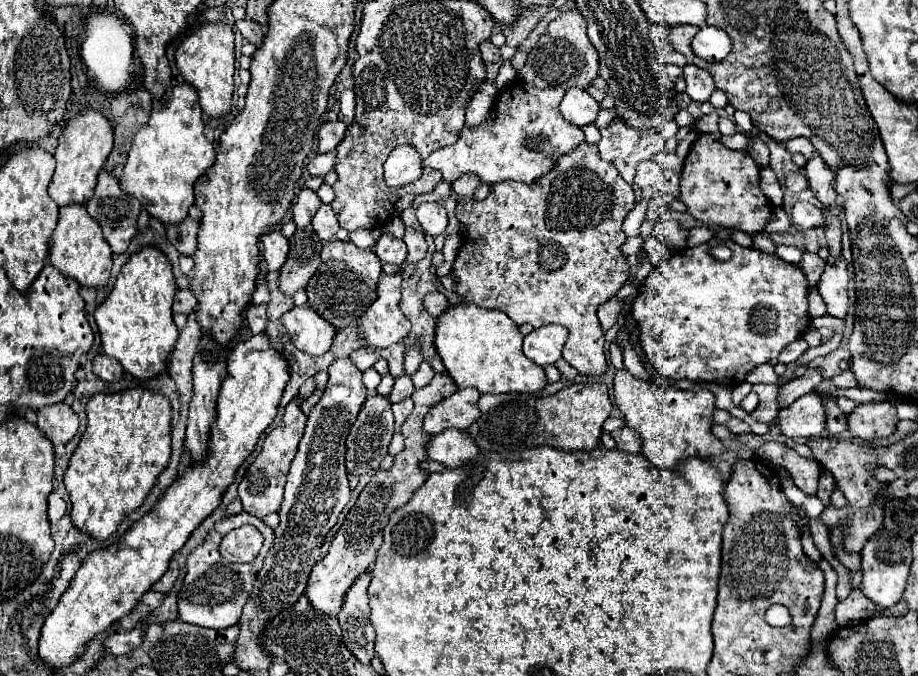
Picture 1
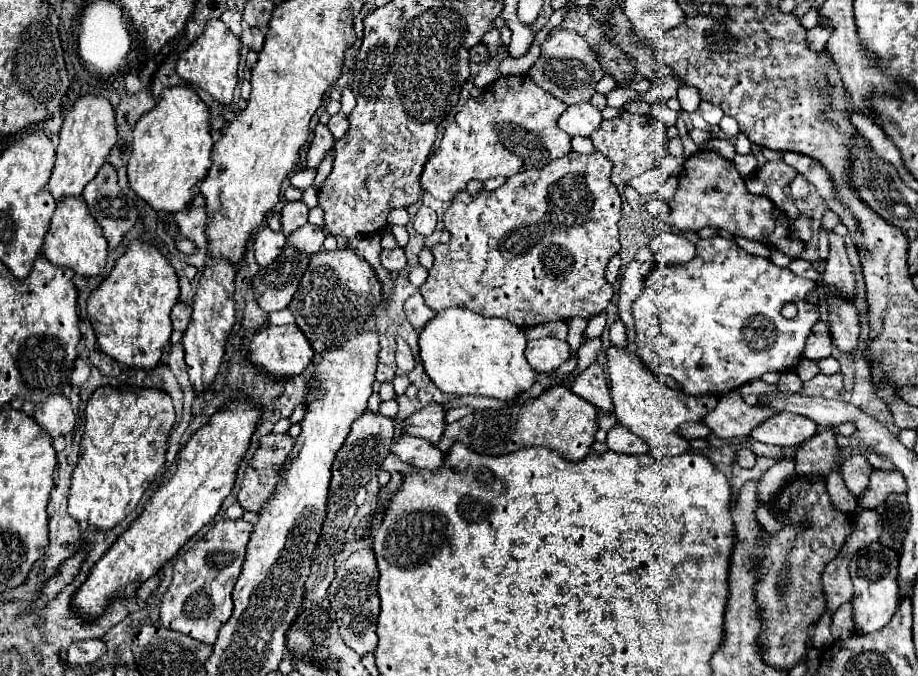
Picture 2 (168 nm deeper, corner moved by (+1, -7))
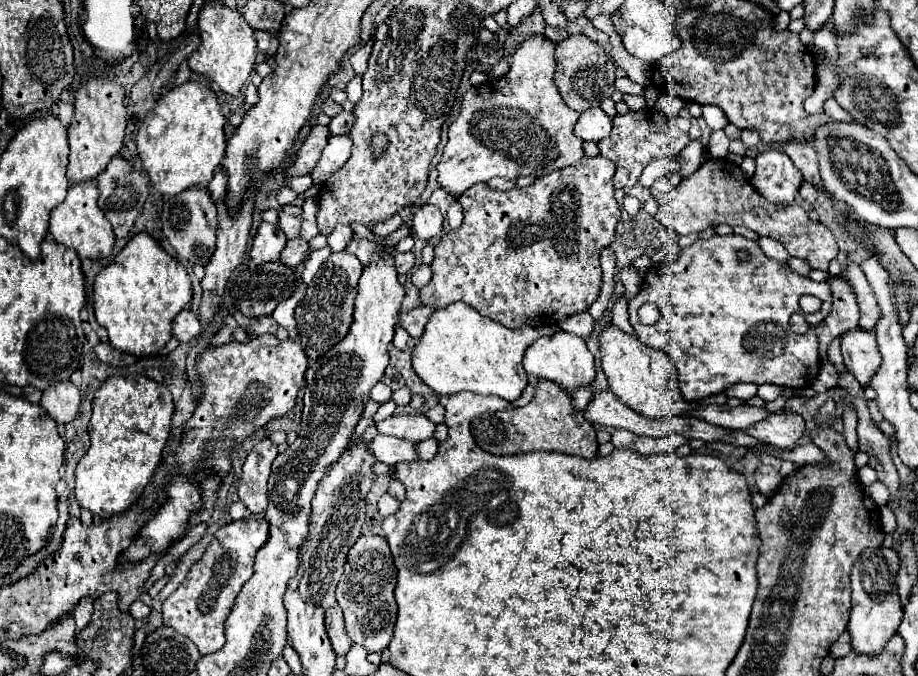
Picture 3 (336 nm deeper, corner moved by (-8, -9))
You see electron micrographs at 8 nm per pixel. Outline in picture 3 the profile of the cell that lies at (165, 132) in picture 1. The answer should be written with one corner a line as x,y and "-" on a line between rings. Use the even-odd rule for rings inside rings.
186,82
170,90
166,96
162,96
158,104
146,114
142,128
138,130
138,138
136,138
138,156
142,160
142,170
146,172
150,184
162,196
178,196
178,192
184,192
186,188
192,188
192,186
206,188
210,180
214,178
214,170
224,160
224,148
226,148
224,124
226,120
220,112
220,104
216,100
214,90
202,82

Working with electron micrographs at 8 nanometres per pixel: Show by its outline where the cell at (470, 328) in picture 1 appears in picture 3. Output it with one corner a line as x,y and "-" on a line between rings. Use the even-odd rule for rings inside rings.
454,302
446,308
440,308
436,310
426,328
424,328
424,334
420,338
420,342
414,346
414,352
412,352
412,366
416,370
416,374
438,394
438,396
448,396
448,394
456,394
456,392
474,392
474,394
494,394
494,396
500,396
504,400
518,400
522,390
526,388
528,384
528,374
526,370
522,368
522,358
524,358
524,352
526,348
538,340
540,336
546,336
546,334
554,334
556,332
556,326
554,328
530,328
530,326
524,326
520,330
510,330
494,320
490,320
488,316
482,316
480,312
476,312
474,308
470,308
468,304
464,302

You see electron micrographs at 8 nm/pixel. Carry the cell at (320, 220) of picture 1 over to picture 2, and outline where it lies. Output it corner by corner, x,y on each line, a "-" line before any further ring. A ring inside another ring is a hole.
305,224
305,226
301,226
299,230
295,230
293,234
287,236
287,244
293,246
295,250
299,250
299,252
305,252
305,254
319,252
323,240
325,240
323,228
317,228
317,226
311,226
311,224

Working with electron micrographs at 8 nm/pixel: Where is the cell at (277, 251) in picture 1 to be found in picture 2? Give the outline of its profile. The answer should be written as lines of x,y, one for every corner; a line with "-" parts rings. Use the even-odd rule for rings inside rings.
269,226
259,228
255,234
255,242
253,242
257,264
263,268
269,266
269,262
273,262
273,258
277,258
281,254
283,246
285,246
283,232
273,232

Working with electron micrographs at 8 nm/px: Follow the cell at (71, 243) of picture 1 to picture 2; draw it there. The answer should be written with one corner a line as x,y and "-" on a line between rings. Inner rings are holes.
83,196
61,198
57,202
57,210
55,210
49,230
45,234
43,256
51,264
69,266
81,276
97,276
103,272
105,260
107,260
107,240
103,236
101,226
97,224
97,220
91,218

